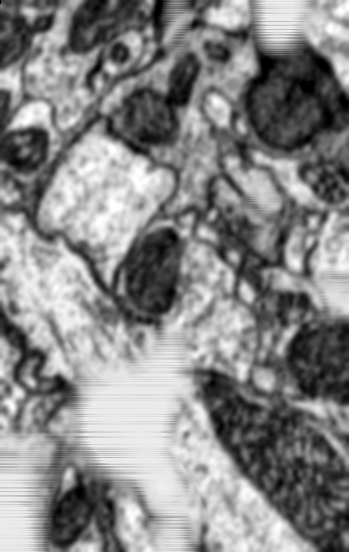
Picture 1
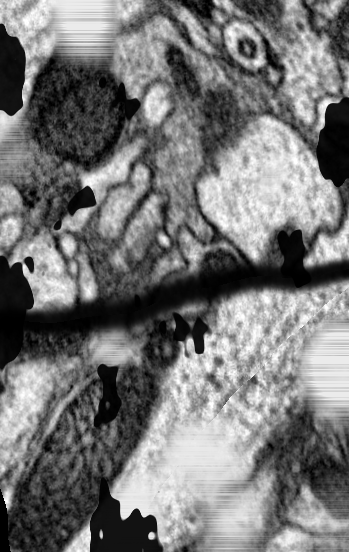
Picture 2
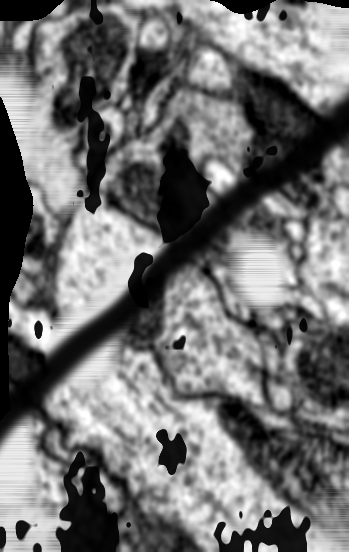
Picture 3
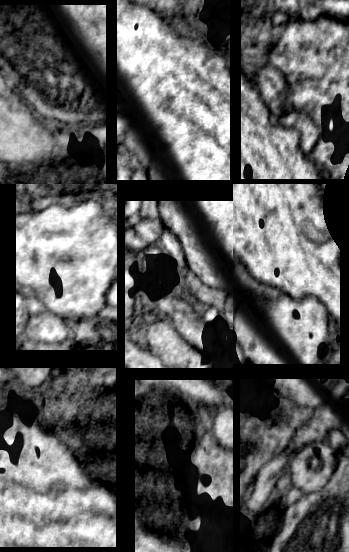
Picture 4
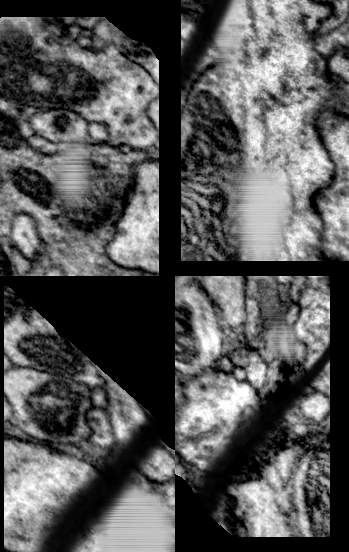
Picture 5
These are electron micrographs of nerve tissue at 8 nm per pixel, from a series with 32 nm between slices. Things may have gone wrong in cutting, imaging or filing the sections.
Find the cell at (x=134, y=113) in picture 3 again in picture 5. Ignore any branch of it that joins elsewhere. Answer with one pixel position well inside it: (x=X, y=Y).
(x=36, y=141)

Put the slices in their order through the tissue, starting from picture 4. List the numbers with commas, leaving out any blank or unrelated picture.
4, 2, 3, 1, 5

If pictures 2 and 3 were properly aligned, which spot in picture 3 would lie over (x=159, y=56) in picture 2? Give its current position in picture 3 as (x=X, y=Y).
(x=196, y=129)

